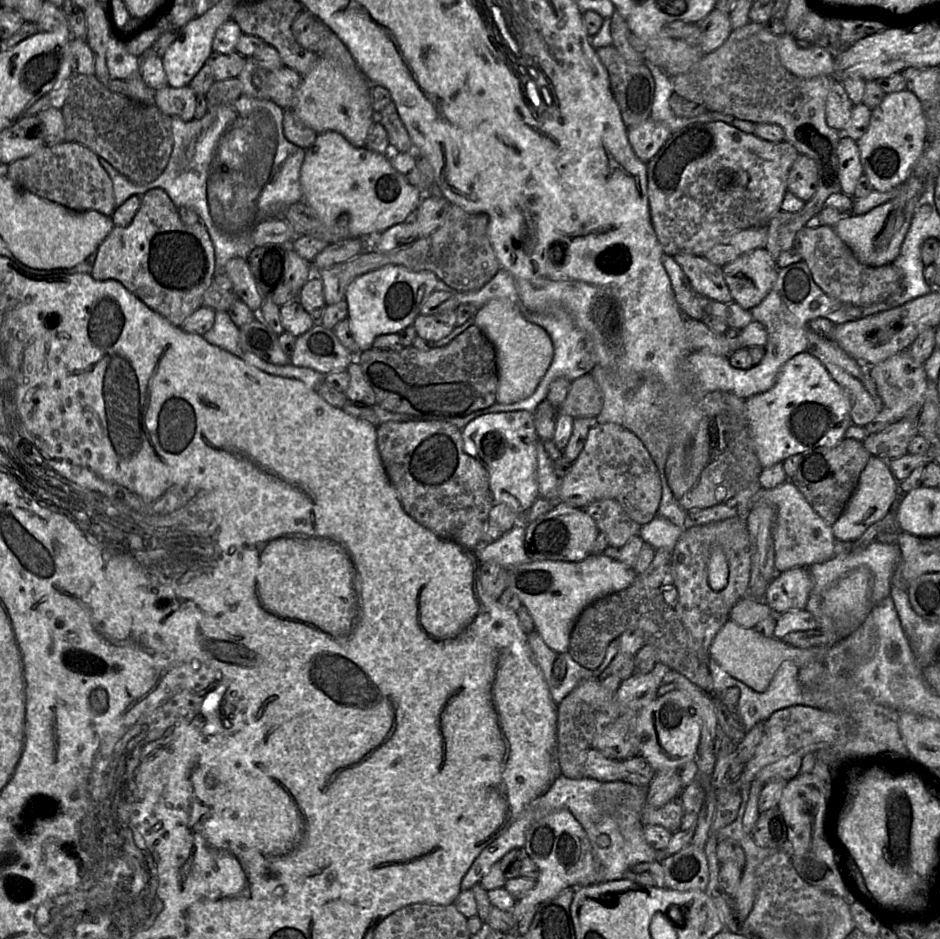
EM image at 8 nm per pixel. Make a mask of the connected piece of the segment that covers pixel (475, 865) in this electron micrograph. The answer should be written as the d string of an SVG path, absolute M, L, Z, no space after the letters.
M561 774L545 794L533 801L503 834L480 852L462 878L460 889L467 890L478 884L491 866L507 852L524 847L526 831L532 823L560 809L569 810L587 833L597 861L597 883L622 879L623 874L638 863L661 862L671 855L652 848L646 842L639 824L646 798L647 788L631 783L572 779Z

